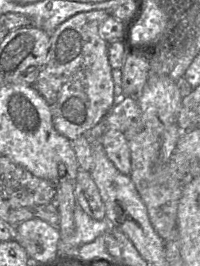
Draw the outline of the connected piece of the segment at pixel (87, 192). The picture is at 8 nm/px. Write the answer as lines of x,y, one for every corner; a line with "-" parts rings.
79,169
75,179
77,206
95,220
105,219
105,206
90,172

